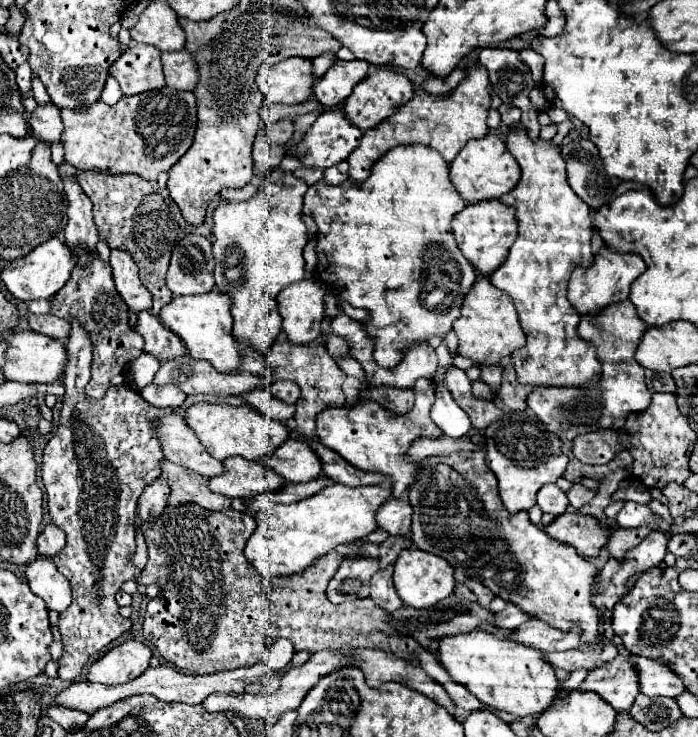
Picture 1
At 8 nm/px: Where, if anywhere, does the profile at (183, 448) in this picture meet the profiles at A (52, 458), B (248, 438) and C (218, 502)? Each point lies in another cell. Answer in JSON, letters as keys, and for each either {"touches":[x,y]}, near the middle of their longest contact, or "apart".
{"A":{"touches":[157,433]},"B":{"touches":[200,438]},"C":{"touches":[186,467]}}

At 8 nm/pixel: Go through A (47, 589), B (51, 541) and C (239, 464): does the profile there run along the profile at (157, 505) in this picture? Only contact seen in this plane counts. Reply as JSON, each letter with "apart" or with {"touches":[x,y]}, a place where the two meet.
{"A":"apart","B":"apart","C":"apart"}

